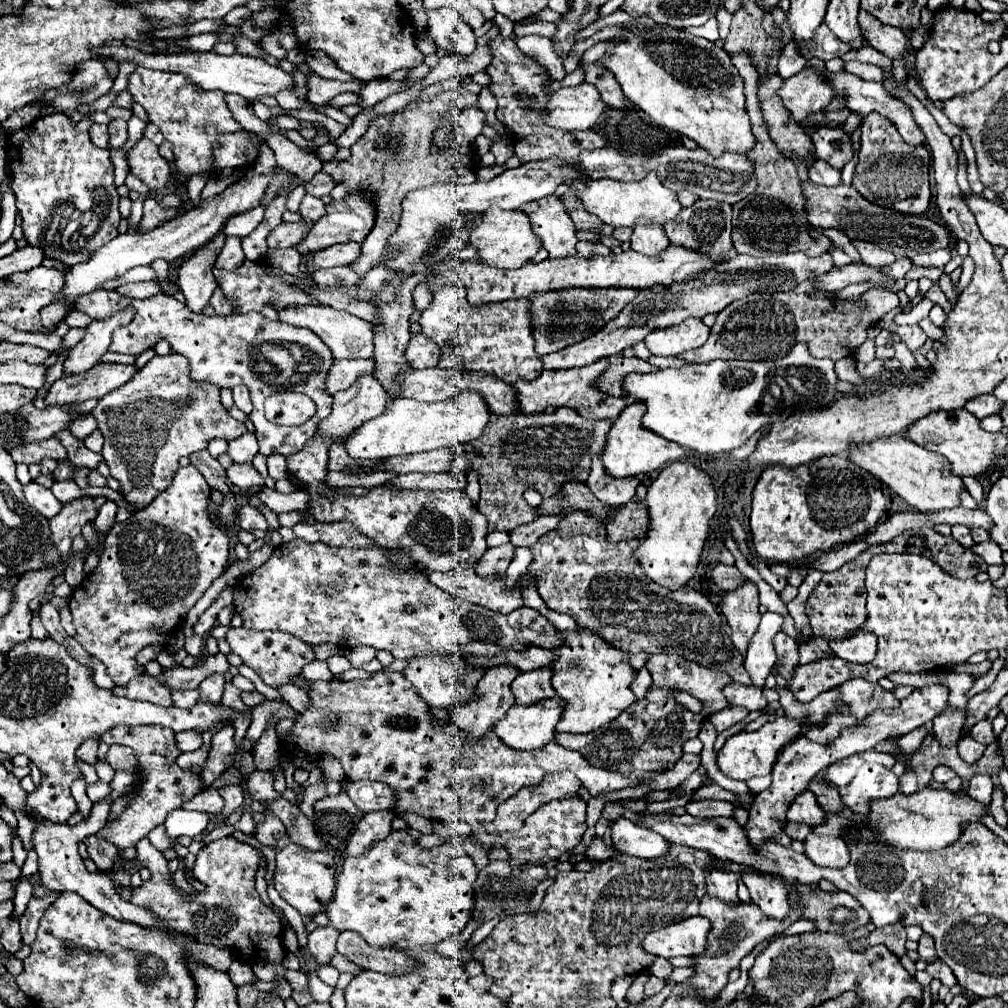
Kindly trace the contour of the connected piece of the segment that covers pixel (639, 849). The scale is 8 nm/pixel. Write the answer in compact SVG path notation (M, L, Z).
M618 818L610 824L612 842L618 852L626 852L638 858L658 858L668 850L664 836L654 830L646 830L626 818Z

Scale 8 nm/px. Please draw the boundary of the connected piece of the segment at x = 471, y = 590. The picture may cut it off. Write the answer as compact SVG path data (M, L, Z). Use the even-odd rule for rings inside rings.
M474 566L448 570L448 572L434 572L429 574L431 584L446 590L454 598L462 598L474 604L482 604L486 608L498 612L512 612L524 604L522 588L516 586L512 590L504 588L504 580L488 580L480 578L474 572Z

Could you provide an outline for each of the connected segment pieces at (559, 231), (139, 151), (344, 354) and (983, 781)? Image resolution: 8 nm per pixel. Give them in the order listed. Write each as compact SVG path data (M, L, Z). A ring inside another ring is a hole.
M552 194L548 198L524 204L522 210L528 210L532 218L532 230L540 234L544 248L550 252L550 258L566 258L578 254L576 230L558 196Z
M142 138L130 152L130 172L136 174L150 190L162 190L172 180L172 166L160 156L158 146Z
M298 306L280 310L280 320L292 326L310 328L316 332L324 344L332 350L332 356L336 360L340 358L372 358L374 356L374 326L358 316L352 316L348 312L340 312L328 306Z
M974 776L970 780L968 794L972 794L972 798L980 798L980 802L990 802L992 788L994 788L994 784L990 782L988 776Z

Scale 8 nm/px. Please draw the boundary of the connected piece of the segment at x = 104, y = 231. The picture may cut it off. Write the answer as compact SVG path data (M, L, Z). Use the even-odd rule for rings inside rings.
M48 114L40 120L36 120L32 126L24 128L24 130L18 130L14 134L10 134L10 144L8 144L8 158L10 158L10 178L12 178L12 190L16 194L16 208L20 210L22 214L22 226L24 226L24 236L28 240L28 244L32 246L42 246L44 254L48 258L58 258L60 262L64 262L66 266L72 266L76 262L80 262L80 258L88 258L88 254L92 250L98 250L100 246L104 246L106 242L110 242L112 238L118 236L118 224L120 224L120 212L118 212L118 192L116 192L116 186L114 186L114 166L112 166L112 160L110 160L110 154L106 154L106 150L98 148L92 144L90 140L90 130L92 122L88 118L80 120L80 122L72 122L70 116L66 114Z

